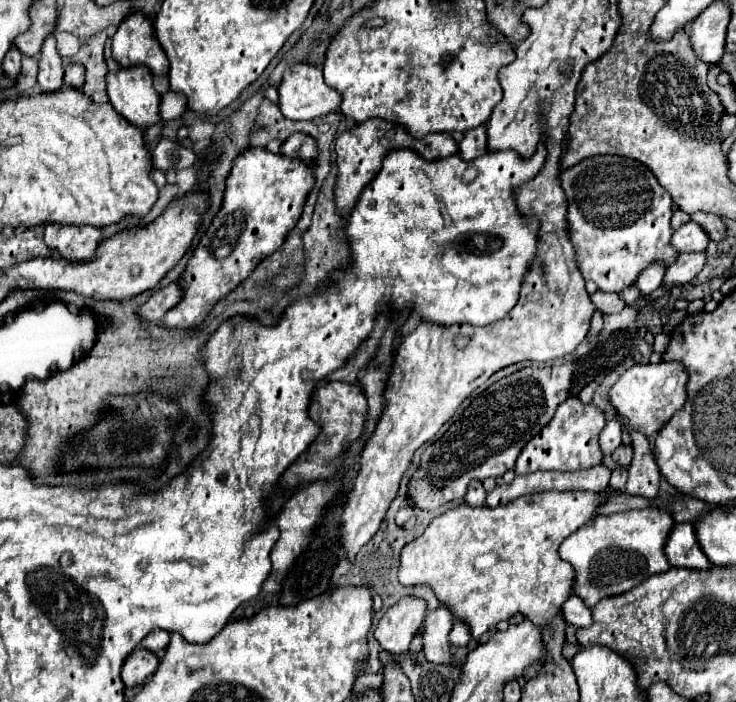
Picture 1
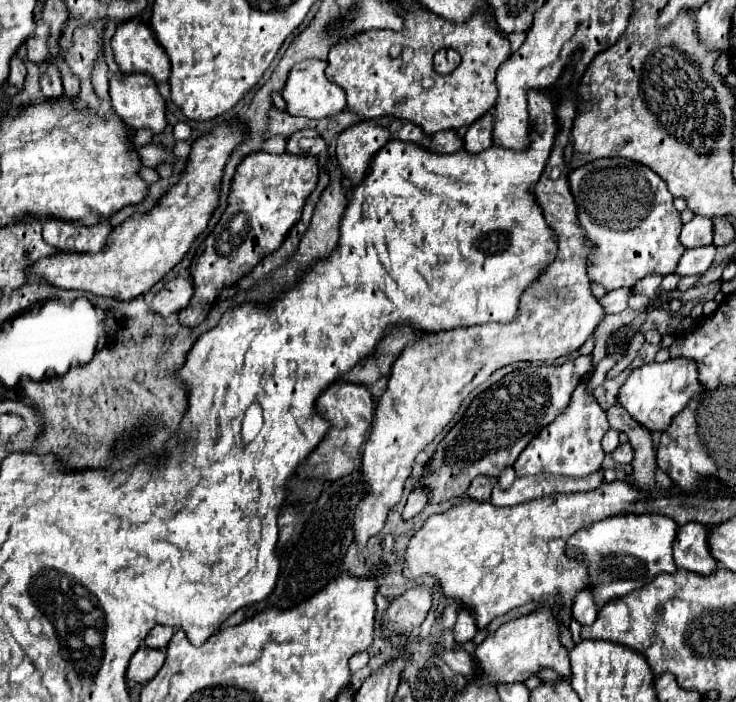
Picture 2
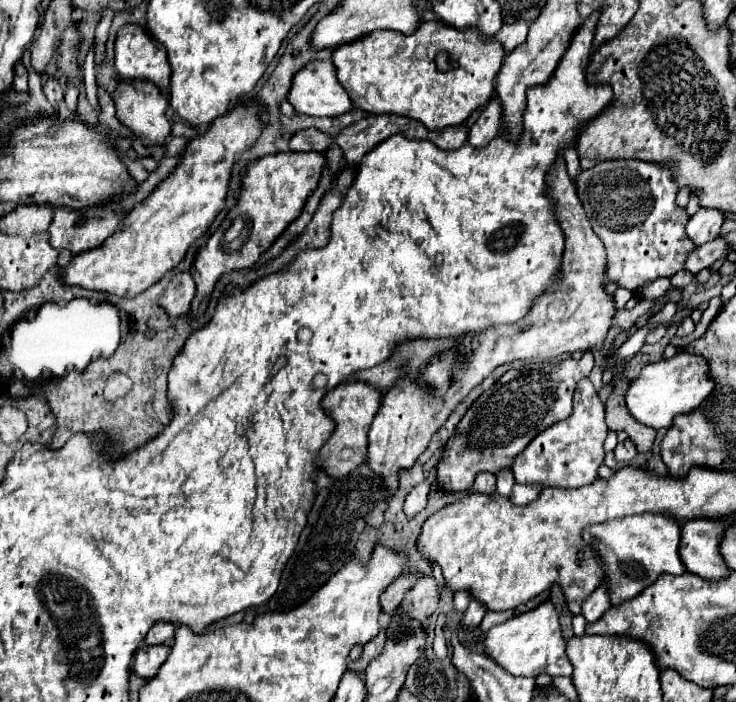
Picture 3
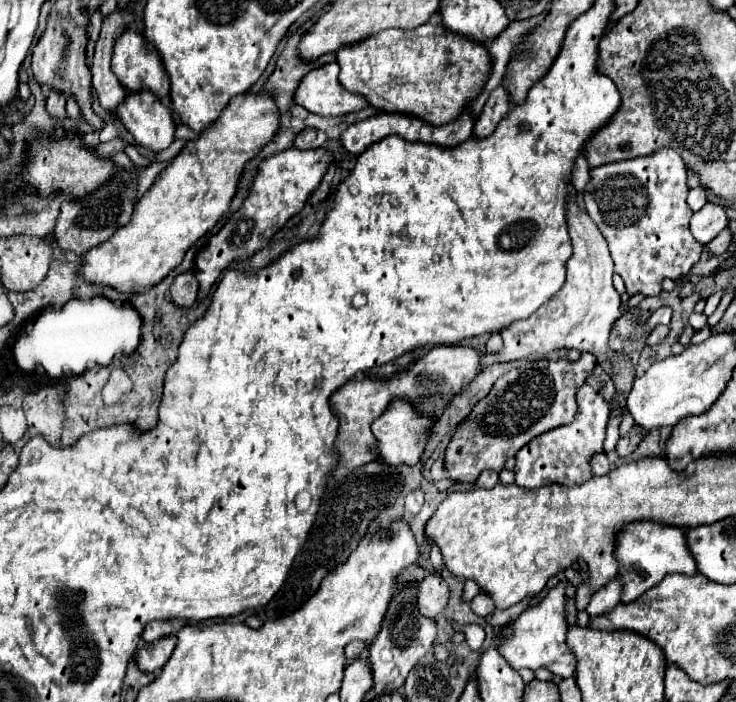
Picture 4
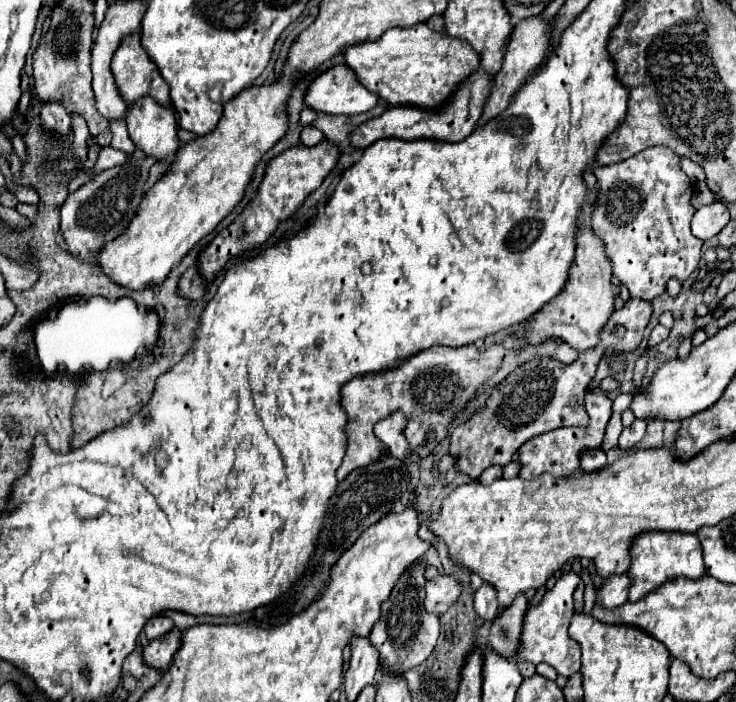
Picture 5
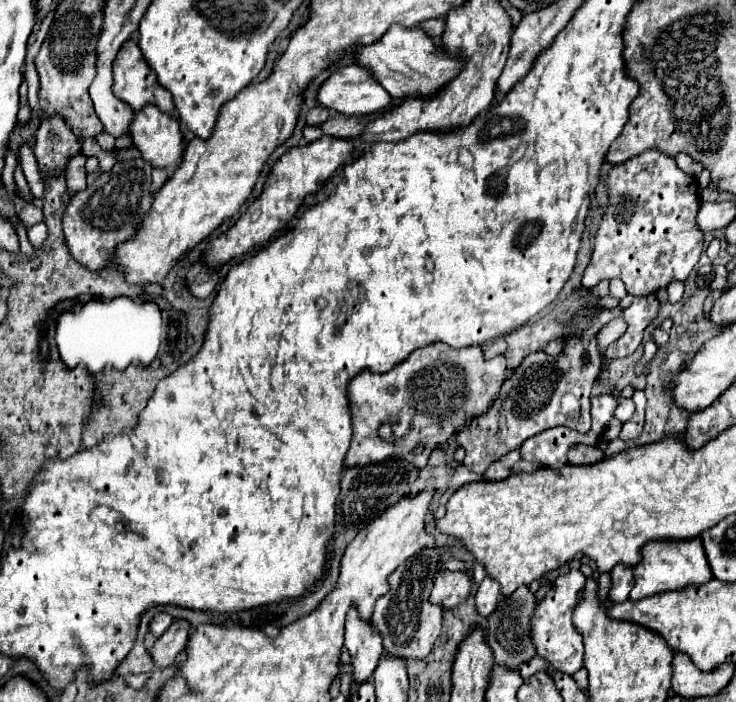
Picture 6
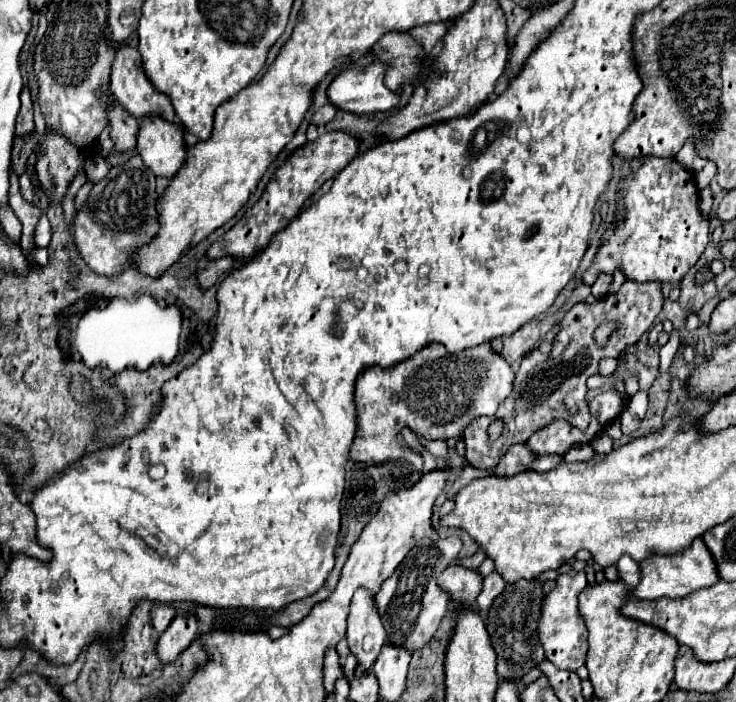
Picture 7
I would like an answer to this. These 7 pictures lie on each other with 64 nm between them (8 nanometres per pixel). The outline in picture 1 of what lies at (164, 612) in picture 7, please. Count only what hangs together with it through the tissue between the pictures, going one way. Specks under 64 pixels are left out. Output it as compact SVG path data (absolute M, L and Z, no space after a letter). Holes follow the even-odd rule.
M156 628L142 640L142 646L148 648L150 652L154 652L154 654L162 654L166 650L168 642L170 642L170 634L162 628Z

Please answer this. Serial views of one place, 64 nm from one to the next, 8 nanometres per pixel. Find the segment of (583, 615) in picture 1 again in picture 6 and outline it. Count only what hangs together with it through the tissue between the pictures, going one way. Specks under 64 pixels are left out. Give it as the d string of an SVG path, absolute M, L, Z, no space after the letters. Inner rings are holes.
M616 564L616 568L612 568L610 600L612 602L628 600L628 594L632 588L634 588L634 568L626 564Z

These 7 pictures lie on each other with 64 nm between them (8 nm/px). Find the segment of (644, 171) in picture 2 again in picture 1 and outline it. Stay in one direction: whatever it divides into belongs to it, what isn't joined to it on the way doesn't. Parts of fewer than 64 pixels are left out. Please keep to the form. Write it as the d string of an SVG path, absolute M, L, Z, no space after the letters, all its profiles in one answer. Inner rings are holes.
M620 156L586 158L574 168L562 170L562 188L568 196L568 228L574 242L578 264L586 280L594 280L602 292L622 292L632 286L640 272L654 262L668 268L680 252L670 244L672 240L672 196L660 186L656 176L640 162Z

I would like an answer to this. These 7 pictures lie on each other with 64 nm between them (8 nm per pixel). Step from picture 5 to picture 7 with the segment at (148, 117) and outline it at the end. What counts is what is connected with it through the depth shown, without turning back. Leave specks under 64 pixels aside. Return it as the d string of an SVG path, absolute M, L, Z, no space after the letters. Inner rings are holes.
M142 120L136 150L142 156L144 164L154 172L156 178L168 178L170 180L176 176L176 172L186 162L184 128L180 124L164 124L164 120Z

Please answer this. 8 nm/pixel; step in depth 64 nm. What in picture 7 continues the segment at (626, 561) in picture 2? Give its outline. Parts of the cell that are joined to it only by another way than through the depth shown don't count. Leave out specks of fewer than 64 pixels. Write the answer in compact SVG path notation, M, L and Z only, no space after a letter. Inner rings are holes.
M696 538L694 544L690 544L680 554L664 554L664 556L652 554L652 556L648 556L648 560L642 560L640 566L642 566L642 580L634 588L634 596L640 600L658 600L662 596L684 598L700 588L710 588L712 584L716 584L720 580L714 556L710 554L710 550L706 548L702 538Z

